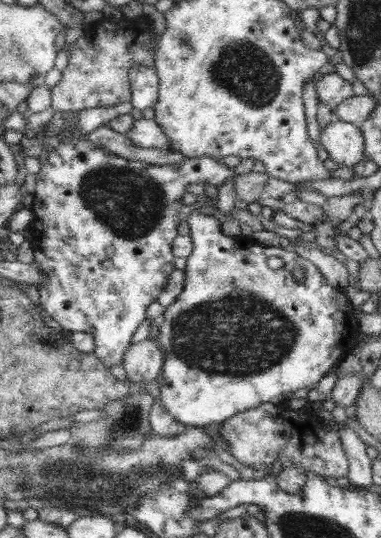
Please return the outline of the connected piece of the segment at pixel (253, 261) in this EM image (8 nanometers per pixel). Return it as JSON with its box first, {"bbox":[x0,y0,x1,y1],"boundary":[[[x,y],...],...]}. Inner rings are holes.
{"bbox":[157,209,362,429],"boundary":[[[195,209],[185,219],[190,225],[191,239],[193,240],[193,253],[187,258],[185,267],[185,289],[183,293],[177,297],[177,301],[173,302],[171,307],[167,307],[164,312],[165,320],[159,329],[158,343],[165,352],[165,367],[163,367],[162,383],[157,391],[160,396],[161,403],[165,409],[180,422],[187,425],[196,426],[202,429],[204,425],[211,423],[219,423],[221,425],[225,420],[233,416],[261,406],[263,403],[276,401],[281,393],[289,393],[299,391],[306,387],[311,389],[317,386],[317,383],[329,373],[334,371],[337,365],[355,350],[358,344],[358,335],[362,331],[359,327],[359,319],[361,315],[357,315],[355,306],[349,301],[349,297],[345,295],[339,287],[331,287],[325,281],[325,275],[319,271],[319,267],[315,263],[311,263],[309,259],[303,259],[295,253],[295,251],[287,251],[281,247],[265,246],[257,243],[252,238],[244,238],[237,236],[225,235],[221,231],[221,223],[213,217],[210,210]],[[277,256],[283,259],[284,265],[281,269],[273,270],[267,265],[267,257]]]}

